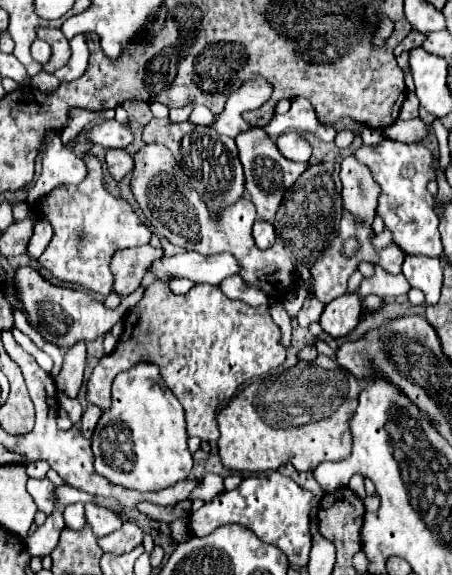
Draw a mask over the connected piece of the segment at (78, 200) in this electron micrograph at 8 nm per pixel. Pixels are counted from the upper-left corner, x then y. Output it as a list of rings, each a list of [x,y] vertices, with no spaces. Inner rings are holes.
[[[91,151],[83,155],[83,163],[87,167],[87,177],[79,185],[59,185],[35,207],[39,217],[53,227],[53,239],[37,261],[63,283],[107,295],[113,287],[113,275],[109,271],[111,255],[119,249],[147,245],[151,231],[125,199],[113,197],[105,189],[101,163]]]

